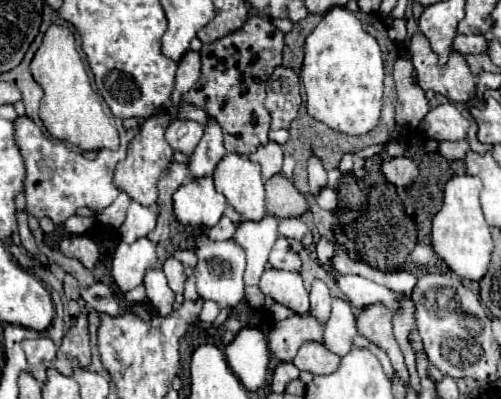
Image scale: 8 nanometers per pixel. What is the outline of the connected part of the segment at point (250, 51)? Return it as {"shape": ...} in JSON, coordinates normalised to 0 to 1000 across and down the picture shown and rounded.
{"shape":[[[505,40],[477,75],[469,75],[421,110],[405,110],[405,120],[401,120],[401,160],[405,160],[401,195],[385,226],[365,236],[365,251],[405,271],[417,291],[425,291],[441,311],[453,381],[473,381],[473,386],[497,391],[517,366],[537,356],[533,331],[537,331],[541,291],[537,291],[533,271],[525,266],[529,211],[533,211],[541,180],[561,160],[561,130],[565,130],[565,80],[557,80],[533,40]]]}

